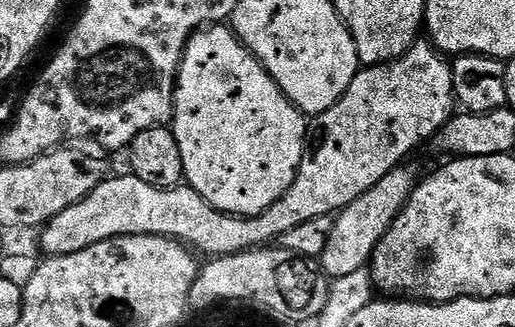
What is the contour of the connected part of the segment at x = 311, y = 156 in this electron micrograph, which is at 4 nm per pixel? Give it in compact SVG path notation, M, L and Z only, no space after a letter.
M418 38L416 43L390 63L380 63L374 67L362 67L357 72L355 81L347 85L347 93L327 109L327 113L316 116L307 131L305 155L301 158L301 167L297 171L295 181L275 205L263 209L258 215L228 215L212 207L200 193L188 185L159 189L155 185L147 185L147 181L139 181L131 173L124 173L116 179L110 177L99 184L83 201L63 209L52 221L40 228L41 247L46 256L79 253L79 249L87 249L99 241L113 239L117 235L162 235L175 239L194 252L205 257L238 255L241 251L251 251L266 245L276 244L284 240L291 229L299 229L299 225L307 225L307 221L324 215L336 216L351 201L355 201L371 185L383 181L396 167L416 149L420 143L434 138L443 129L448 119L455 114L453 97L453 69L450 60L433 46L428 38Z

